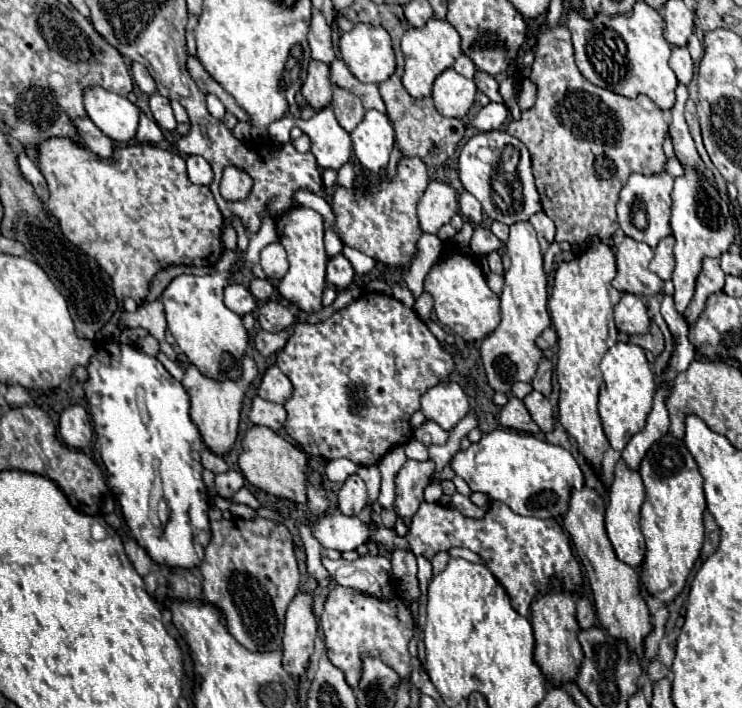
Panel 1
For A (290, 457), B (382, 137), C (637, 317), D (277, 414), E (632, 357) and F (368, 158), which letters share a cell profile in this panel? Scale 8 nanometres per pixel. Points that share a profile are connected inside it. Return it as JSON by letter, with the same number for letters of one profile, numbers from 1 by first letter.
{"A":1,"B":2,"C":3,"D":4,"E":5,"F":2}

